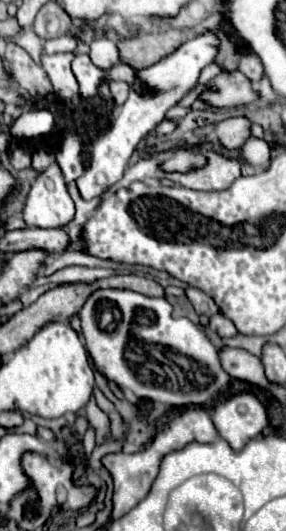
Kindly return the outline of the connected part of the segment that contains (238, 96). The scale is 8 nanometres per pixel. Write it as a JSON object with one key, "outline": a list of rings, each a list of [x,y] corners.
{"outline":[[[238,70],[218,74],[202,92],[202,98],[216,108],[236,108],[258,98],[252,82]]]}

